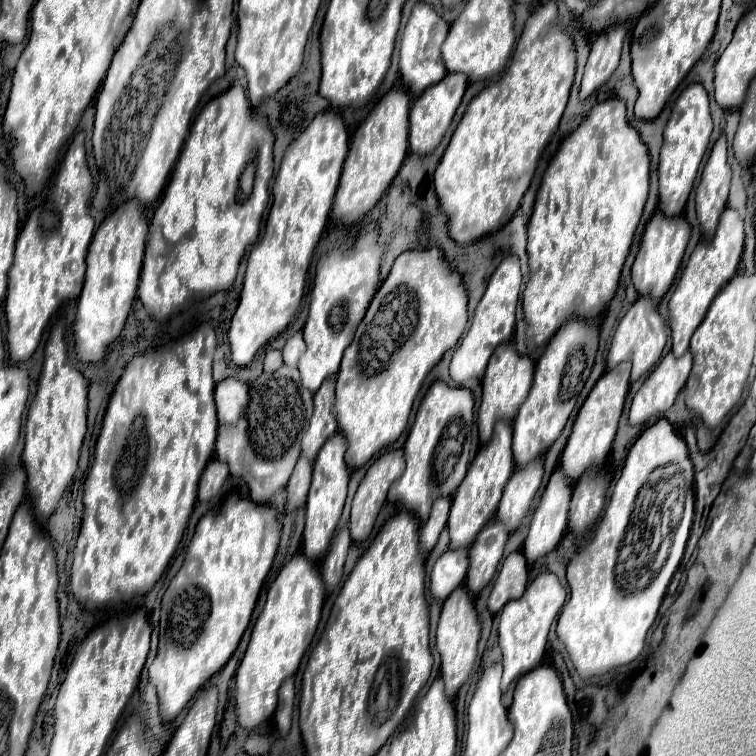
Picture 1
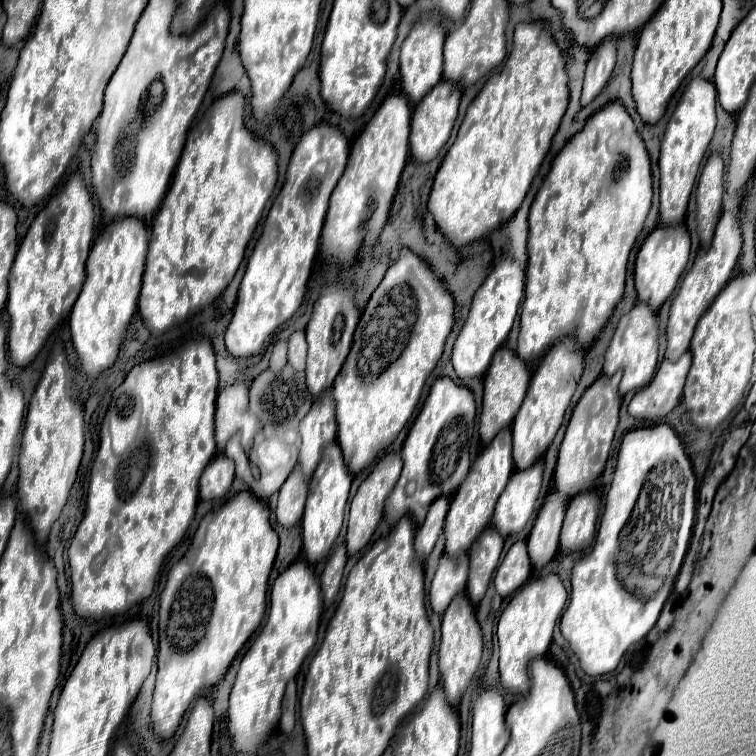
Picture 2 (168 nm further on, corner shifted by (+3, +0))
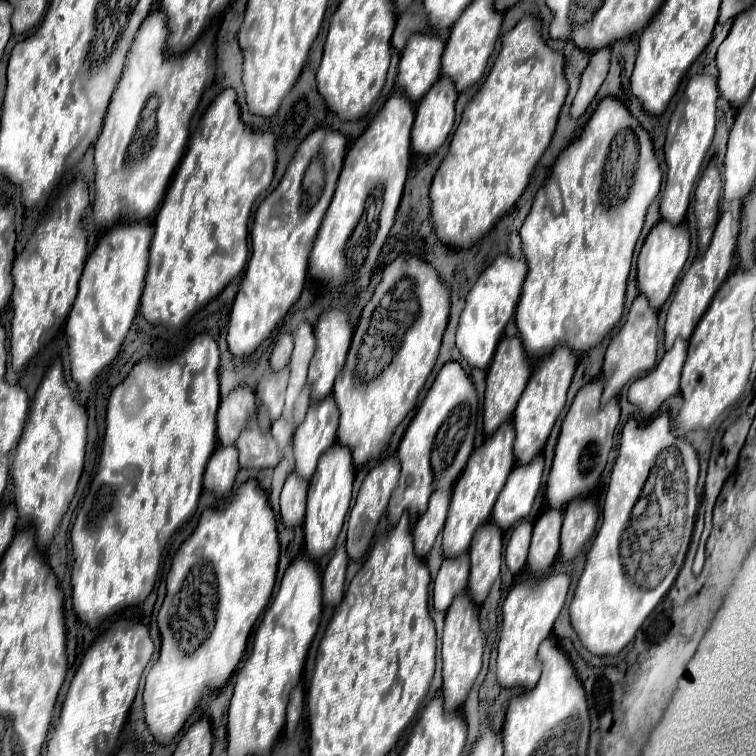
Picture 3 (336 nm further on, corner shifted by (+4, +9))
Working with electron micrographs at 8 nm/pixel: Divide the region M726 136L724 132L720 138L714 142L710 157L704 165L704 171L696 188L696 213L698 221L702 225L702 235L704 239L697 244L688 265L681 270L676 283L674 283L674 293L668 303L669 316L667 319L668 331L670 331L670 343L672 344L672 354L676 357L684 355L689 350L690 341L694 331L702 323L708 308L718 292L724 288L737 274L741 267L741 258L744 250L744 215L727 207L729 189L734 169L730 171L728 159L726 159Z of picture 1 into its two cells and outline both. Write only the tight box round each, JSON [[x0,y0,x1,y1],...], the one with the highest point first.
[[696,132,734,241],[667,207,744,357]]

